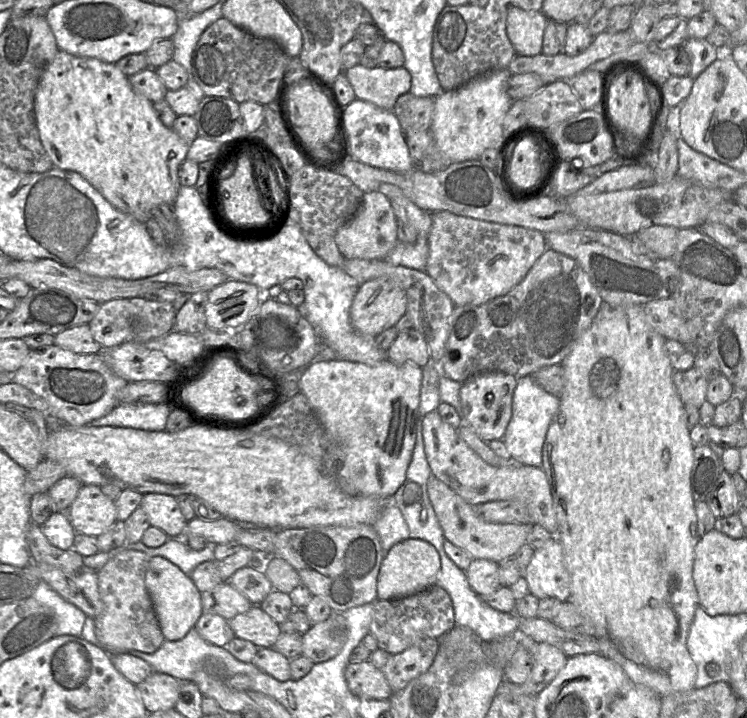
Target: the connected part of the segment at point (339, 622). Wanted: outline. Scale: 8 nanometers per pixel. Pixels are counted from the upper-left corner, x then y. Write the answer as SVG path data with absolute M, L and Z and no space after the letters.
M342 612L314 624L302 635L302 656L314 664L326 662L339 654L348 638L348 624Z

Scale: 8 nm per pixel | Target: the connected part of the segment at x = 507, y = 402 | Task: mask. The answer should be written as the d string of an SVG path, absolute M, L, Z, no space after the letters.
M502 372L478 374L463 382L460 388L461 418L477 435L489 442L502 439L512 416L512 399L518 378Z

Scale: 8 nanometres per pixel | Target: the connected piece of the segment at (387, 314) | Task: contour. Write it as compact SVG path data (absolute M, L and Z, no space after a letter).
M376 278L362 283L350 307L350 322L362 335L376 337L406 313L405 292L393 281Z

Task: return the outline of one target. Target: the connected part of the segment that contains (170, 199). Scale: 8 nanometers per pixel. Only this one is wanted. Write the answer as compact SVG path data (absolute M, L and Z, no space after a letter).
M61 50L57 53L53 61L43 71L36 93L35 93L35 99L34 99L34 114L35 114L36 126L39 132L40 140L47 155L49 156L51 162L53 163L54 167L57 167L63 170L77 172L82 177L84 177L95 189L97 189L100 192L100 194L113 207L115 207L117 210L123 213L133 216L135 219L137 219L141 223L146 223L152 217L153 208L157 207L158 205L172 205L177 199L179 190L181 188L181 184L179 182L179 177L178 177L178 169L179 169L179 166L186 160L187 152L190 147L190 144L186 142L184 139L182 139L172 128L167 128L166 126L163 125L163 123L160 121L159 117L157 116L157 113L154 109L153 104L154 103L152 103L147 98L140 95L137 91L134 90L134 88L130 84L129 77L127 77L115 64L107 63L96 58L84 58L84 57L74 56Z

